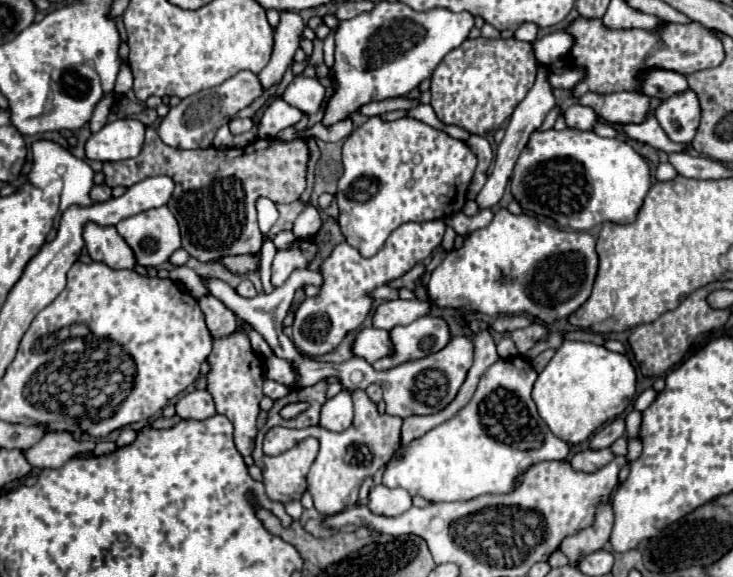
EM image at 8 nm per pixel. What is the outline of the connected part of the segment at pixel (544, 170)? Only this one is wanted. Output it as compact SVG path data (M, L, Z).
M565 128L561 132L557 130L533 132L511 176L513 196L519 200L525 212L547 216L555 220L561 228L573 230L589 230L595 224L603 224L605 220L615 224L631 224L637 218L649 188L651 188L651 166L627 142L617 138L601 138L593 132L581 132L571 128Z

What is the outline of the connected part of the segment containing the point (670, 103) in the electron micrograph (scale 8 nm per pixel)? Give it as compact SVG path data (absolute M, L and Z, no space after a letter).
M691 90L671 96L655 110L655 118L673 142L691 144L699 128L699 102Z

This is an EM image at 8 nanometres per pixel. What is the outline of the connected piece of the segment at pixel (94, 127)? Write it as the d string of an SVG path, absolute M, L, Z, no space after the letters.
M109 92L109 94L97 104L97 108L95 108L95 112L93 112L91 120L89 120L91 132L97 132L97 130L101 130L101 128L105 126L107 118L109 118L109 114L111 114L111 108L113 108L113 96L115 96L115 92Z

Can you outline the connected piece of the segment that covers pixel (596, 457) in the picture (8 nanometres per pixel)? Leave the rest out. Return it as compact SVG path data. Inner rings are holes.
M587 448L587 450L577 452L569 462L579 472L597 472L603 466L607 466L613 460L613 456L615 454L611 452L611 448L601 448L601 450Z

